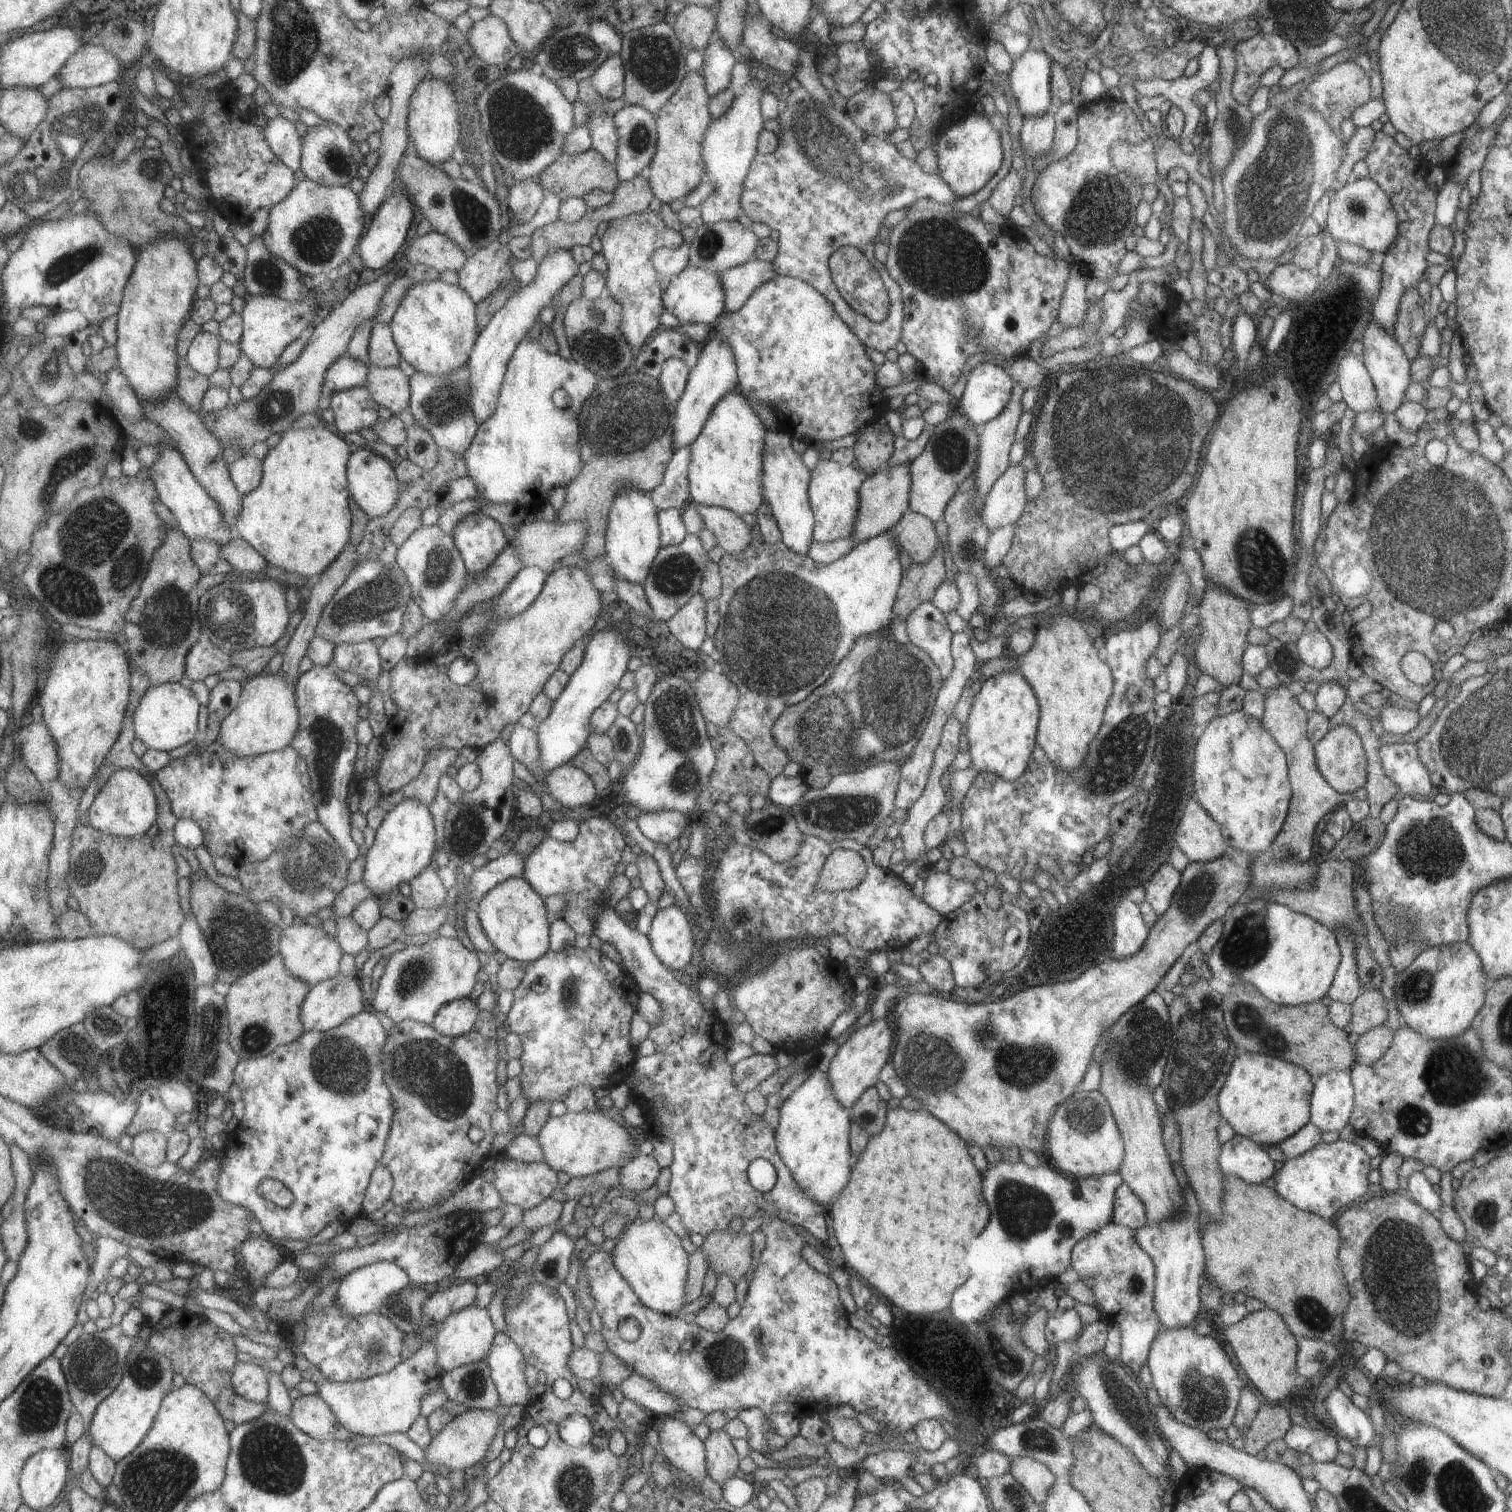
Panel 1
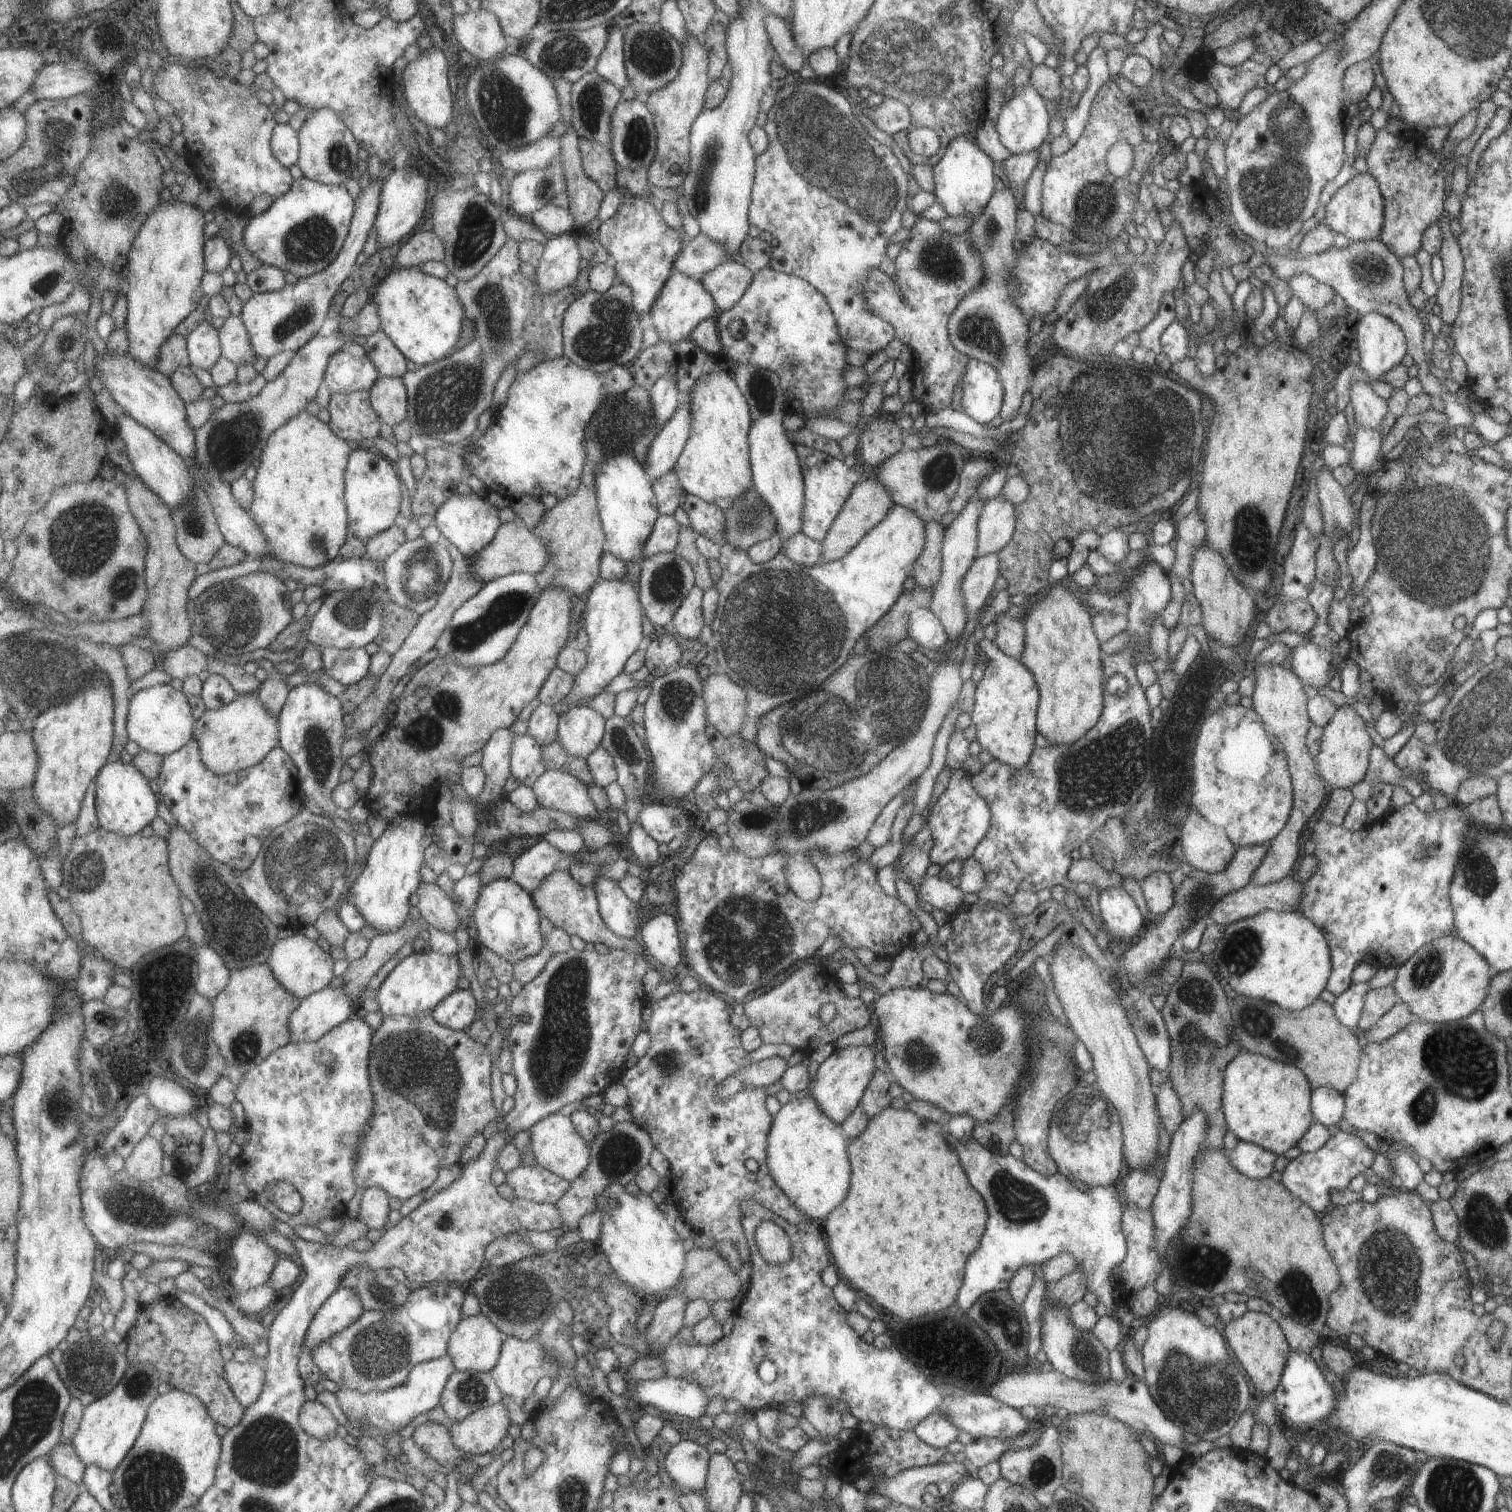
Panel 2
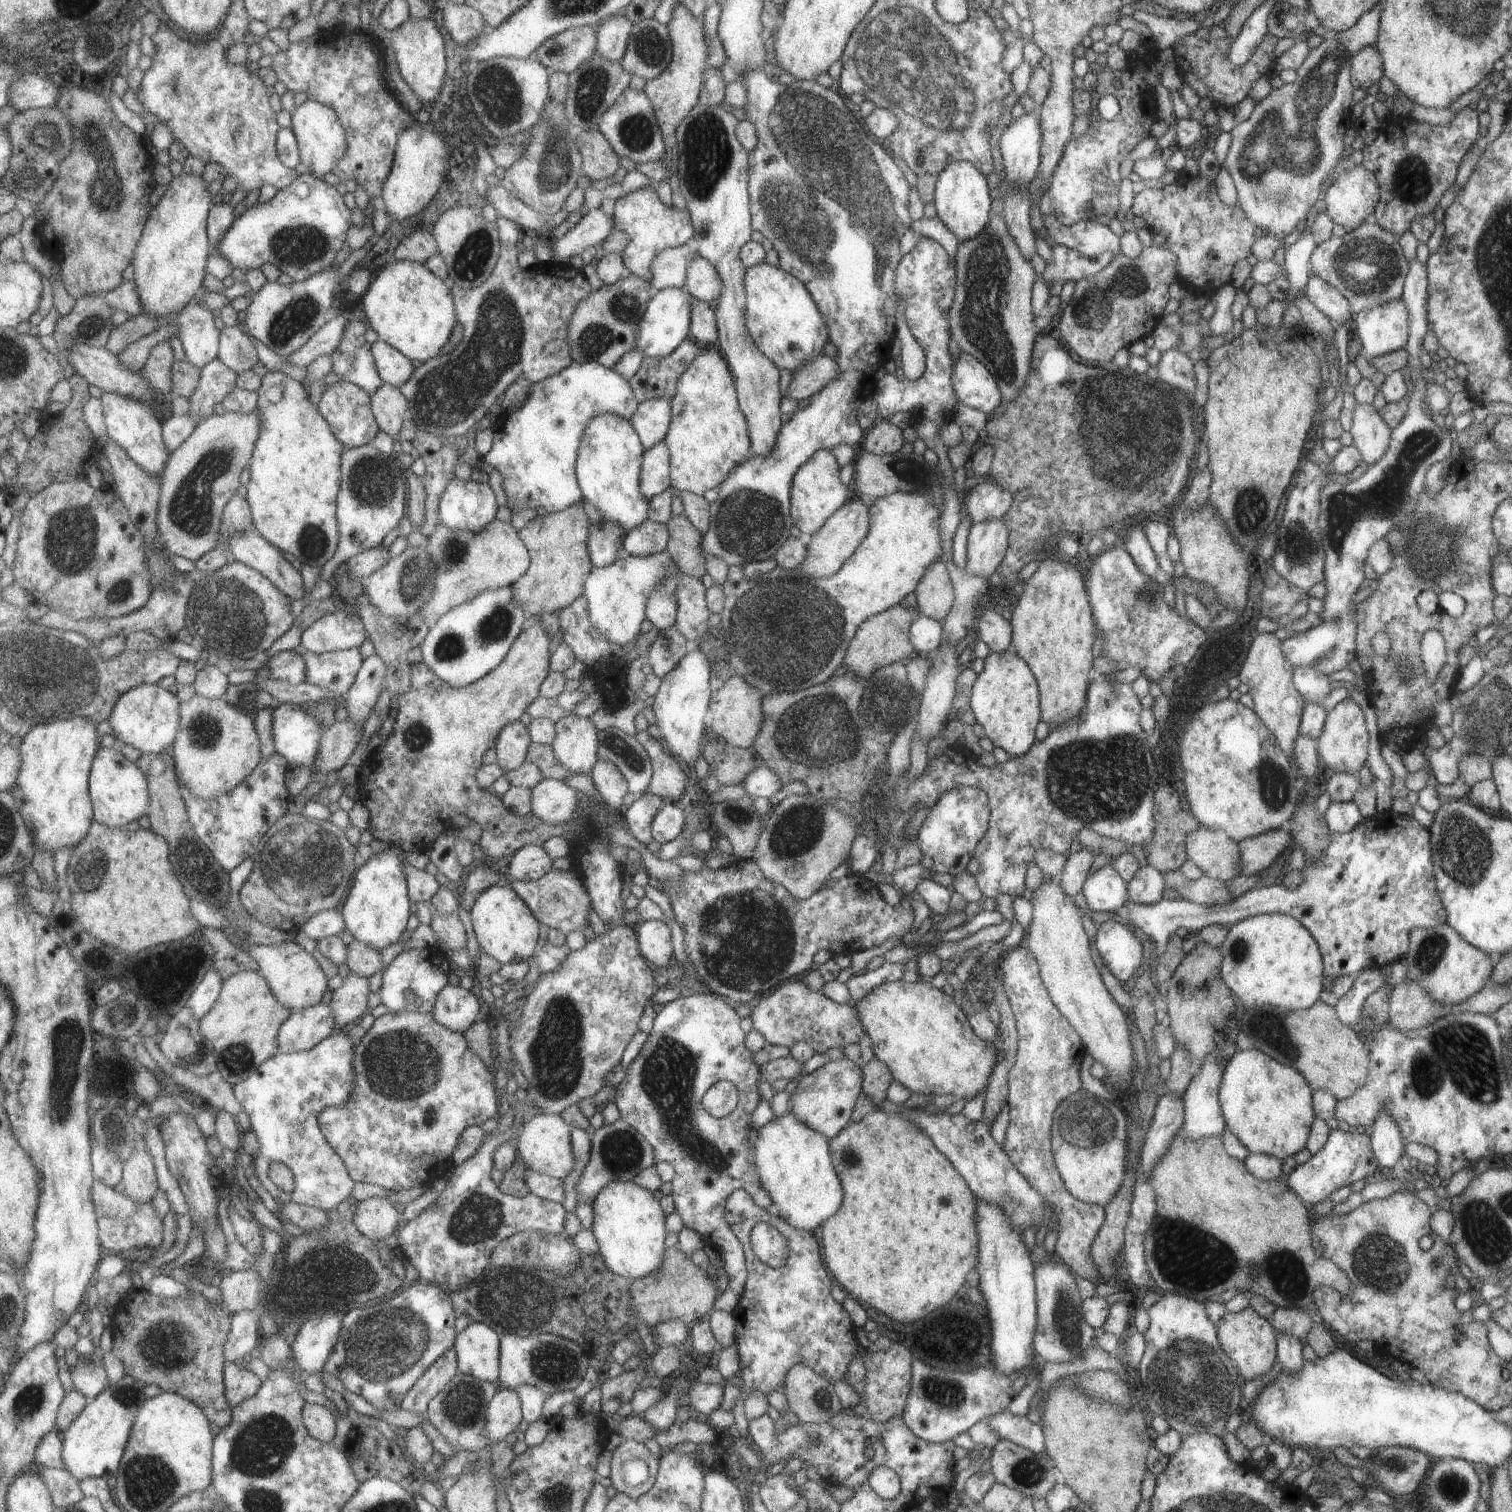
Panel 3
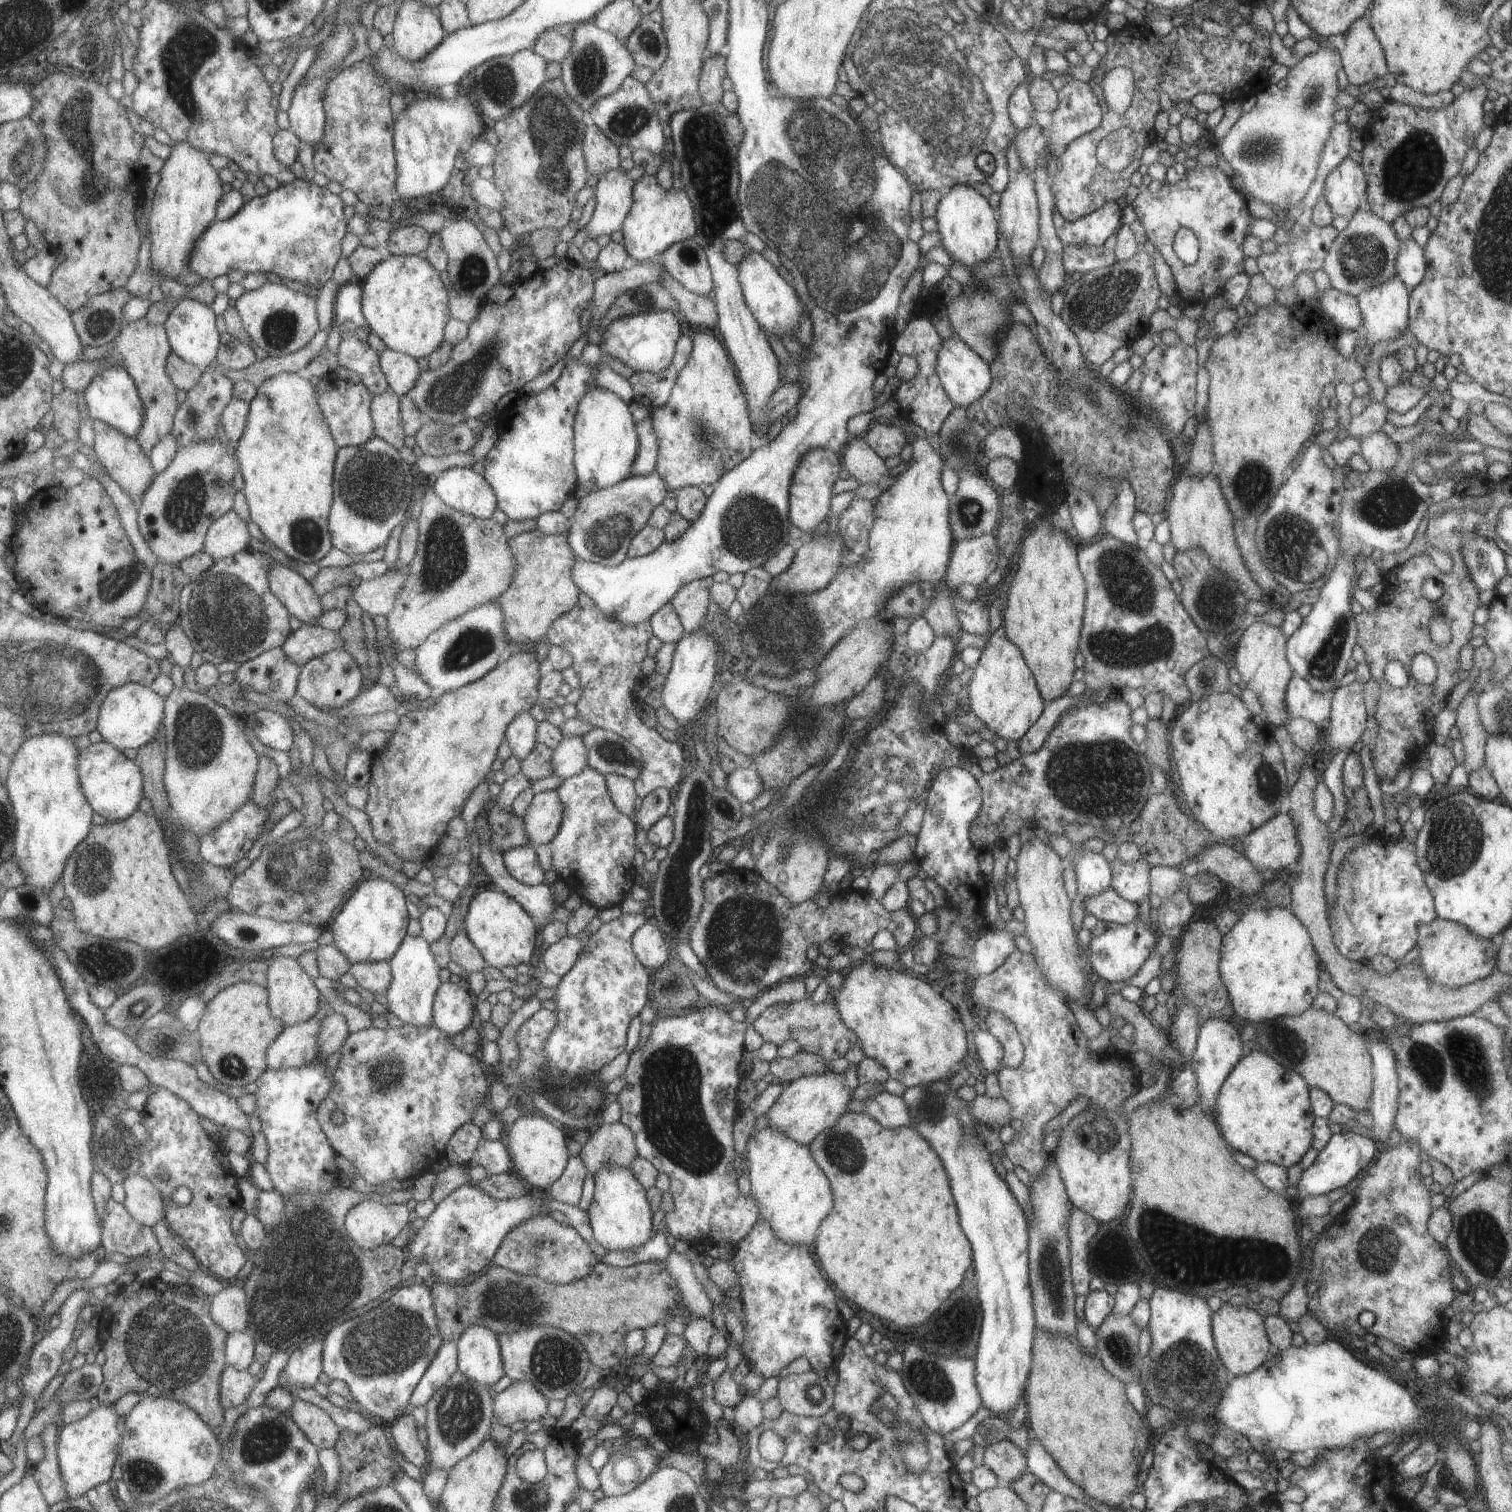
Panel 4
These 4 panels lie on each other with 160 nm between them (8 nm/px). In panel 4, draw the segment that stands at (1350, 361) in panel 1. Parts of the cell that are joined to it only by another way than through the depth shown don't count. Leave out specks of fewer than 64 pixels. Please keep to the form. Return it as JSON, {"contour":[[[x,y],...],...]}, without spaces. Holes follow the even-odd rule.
{"contour":[[[1375,430],[1367,438],[1359,438],[1361,455],[1368,466],[1368,470],[1391,470],[1397,464],[1399,458],[1399,448],[1383,432]]]}

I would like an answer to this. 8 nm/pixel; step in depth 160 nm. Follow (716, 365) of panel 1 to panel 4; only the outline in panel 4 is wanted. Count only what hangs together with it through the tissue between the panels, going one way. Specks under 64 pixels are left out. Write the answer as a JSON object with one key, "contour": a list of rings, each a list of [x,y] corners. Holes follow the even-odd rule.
{"contour":[[[656,470],[638,477],[625,477],[602,489],[589,491],[578,500],[575,512],[567,519],[567,544],[576,558],[603,566],[617,566],[626,558],[631,538],[646,525],[647,518],[657,504],[670,494]]]}

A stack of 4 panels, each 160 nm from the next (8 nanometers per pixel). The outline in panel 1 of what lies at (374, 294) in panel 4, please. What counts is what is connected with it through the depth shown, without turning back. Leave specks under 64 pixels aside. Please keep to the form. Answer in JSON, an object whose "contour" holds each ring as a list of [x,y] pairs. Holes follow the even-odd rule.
{"contour":[[[445,280],[415,283],[404,295],[390,322],[394,337],[404,360],[417,372],[447,374],[468,364],[476,340],[480,336],[478,322],[479,306],[472,296],[459,284],[452,285]]]}

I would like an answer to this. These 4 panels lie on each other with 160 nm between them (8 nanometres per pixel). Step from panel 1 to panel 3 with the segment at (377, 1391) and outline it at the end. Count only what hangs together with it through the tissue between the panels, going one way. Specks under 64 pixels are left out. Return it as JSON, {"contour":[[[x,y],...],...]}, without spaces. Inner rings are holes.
{"contour":[[[447,1350],[425,1374],[401,1404],[400,1412],[427,1414],[431,1400],[459,1373],[457,1350]]]}

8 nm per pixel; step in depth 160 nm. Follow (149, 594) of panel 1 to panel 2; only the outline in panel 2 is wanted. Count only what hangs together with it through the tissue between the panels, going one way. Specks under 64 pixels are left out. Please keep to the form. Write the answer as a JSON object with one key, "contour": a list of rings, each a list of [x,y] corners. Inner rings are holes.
{"contour":[[[131,472],[126,474],[127,494],[133,514],[148,540],[148,557],[146,558],[146,583],[149,589],[147,612],[152,628],[150,636],[156,642],[153,652],[161,658],[166,652],[177,650],[191,638],[191,623],[187,604],[190,602],[189,589],[197,578],[197,566],[184,555],[178,542],[178,528],[172,510],[168,504],[139,476]]]}

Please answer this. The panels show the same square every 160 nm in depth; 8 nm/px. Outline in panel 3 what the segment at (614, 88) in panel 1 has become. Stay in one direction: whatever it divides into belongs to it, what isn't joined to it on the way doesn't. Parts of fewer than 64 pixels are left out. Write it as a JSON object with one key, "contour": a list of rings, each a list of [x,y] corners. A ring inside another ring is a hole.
{"contour":[[[623,13],[613,15],[596,26],[595,47],[599,58],[620,64],[632,26]]]}

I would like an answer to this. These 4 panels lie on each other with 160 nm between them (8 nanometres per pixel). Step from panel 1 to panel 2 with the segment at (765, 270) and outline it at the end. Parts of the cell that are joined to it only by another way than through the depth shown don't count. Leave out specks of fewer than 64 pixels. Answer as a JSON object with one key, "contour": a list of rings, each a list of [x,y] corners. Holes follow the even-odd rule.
{"contour":[[[725,260],[704,272],[698,281],[713,299],[718,313],[727,311],[740,299],[751,277],[753,273],[740,261]]]}

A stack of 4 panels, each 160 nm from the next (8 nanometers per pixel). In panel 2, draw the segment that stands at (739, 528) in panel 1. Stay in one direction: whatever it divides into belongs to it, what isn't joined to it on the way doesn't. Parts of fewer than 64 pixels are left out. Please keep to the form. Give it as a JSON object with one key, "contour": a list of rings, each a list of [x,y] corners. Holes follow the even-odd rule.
{"contour":[[[684,493],[681,496],[681,508],[689,518],[690,527],[697,534],[719,545],[723,544],[724,518],[719,507],[694,497],[693,494]]]}

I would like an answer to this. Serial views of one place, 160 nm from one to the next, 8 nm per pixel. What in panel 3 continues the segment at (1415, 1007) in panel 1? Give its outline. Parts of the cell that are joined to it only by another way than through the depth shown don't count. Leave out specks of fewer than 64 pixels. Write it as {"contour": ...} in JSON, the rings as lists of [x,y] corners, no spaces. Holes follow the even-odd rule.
{"contour":[[[1446,923],[1427,929],[1412,929],[1405,961],[1405,978],[1417,982],[1417,986],[1439,1006],[1455,1006],[1469,1000],[1484,988],[1492,974],[1490,956],[1469,945]]]}

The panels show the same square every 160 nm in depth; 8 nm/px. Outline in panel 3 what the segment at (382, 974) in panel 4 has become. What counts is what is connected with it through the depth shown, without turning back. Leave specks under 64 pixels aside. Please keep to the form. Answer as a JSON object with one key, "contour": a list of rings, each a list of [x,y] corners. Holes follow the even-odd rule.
{"contour":[[[355,940],[348,946],[348,958],[347,963],[351,972],[357,972],[361,976],[375,976],[377,972],[381,970],[385,971],[385,962],[383,962],[383,956],[381,952],[365,944],[365,942],[359,942]]]}

